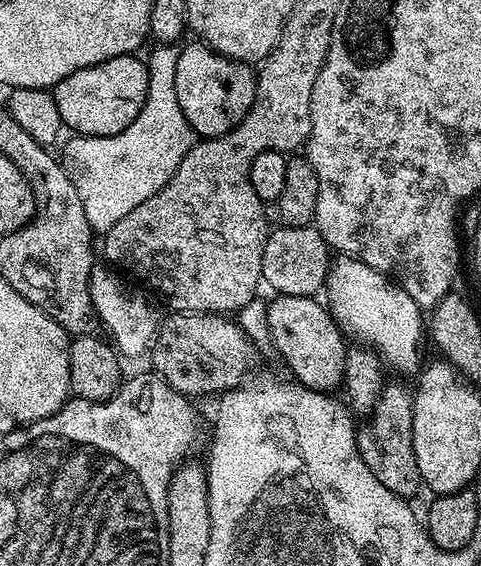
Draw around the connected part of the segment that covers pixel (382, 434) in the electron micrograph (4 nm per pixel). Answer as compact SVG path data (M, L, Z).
M388 384L379 394L379 402L366 418L367 425L360 424L357 429L359 454L361 459L377 475L380 483L385 483L389 491L399 497L412 499L424 488L423 476L417 467L417 455L413 451L413 393L403 385Z

